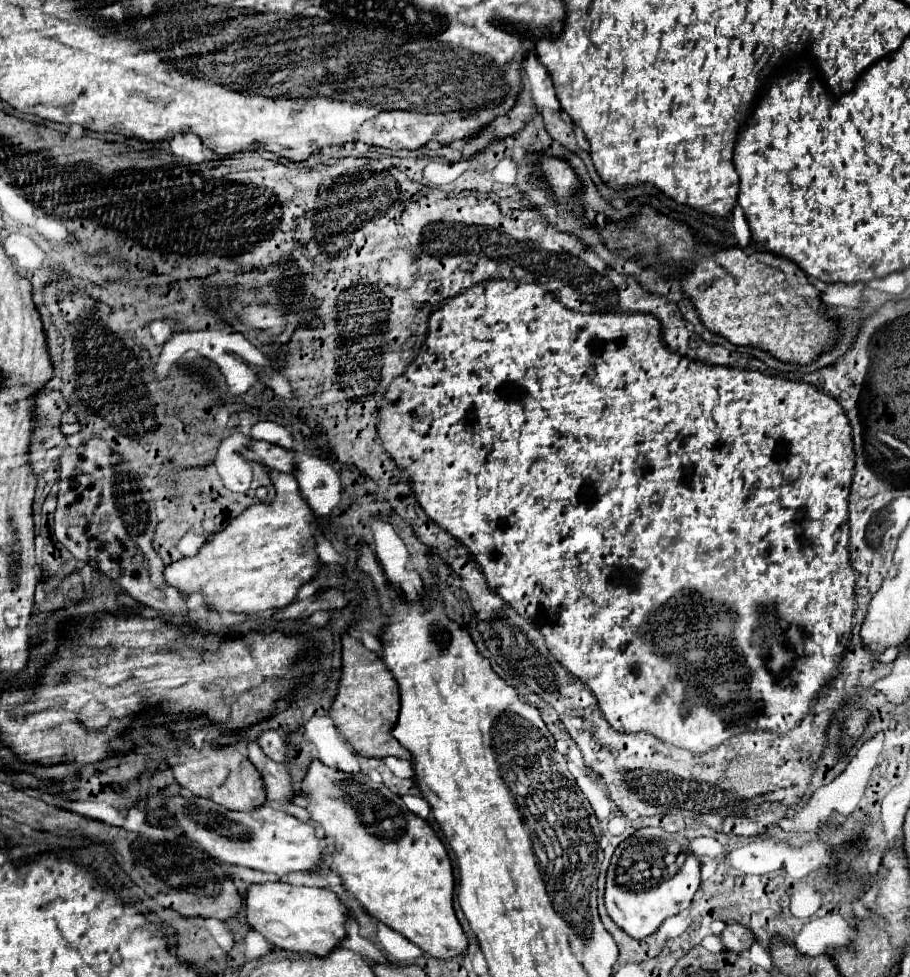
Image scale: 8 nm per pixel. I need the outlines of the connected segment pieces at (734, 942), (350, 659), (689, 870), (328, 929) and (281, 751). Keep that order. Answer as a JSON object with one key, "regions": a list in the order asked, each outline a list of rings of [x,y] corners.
{"regions":[[[[733,923],[733,925],[727,925],[727,927],[723,929],[723,933],[719,935],[719,939],[721,939],[721,943],[723,943],[729,951],[739,953],[739,951],[751,947],[751,943],[753,943],[753,933],[751,933],[745,925]]],[[[343,633],[341,645],[341,679],[337,695],[329,709],[329,717],[361,757],[395,755],[409,761],[411,755],[407,749],[401,747],[399,741],[391,735],[391,729],[395,727],[399,715],[399,689],[393,675],[381,663],[379,655],[365,649],[363,643],[359,643],[353,635]]],[[[643,827],[635,831],[631,837],[627,837],[623,843],[619,843],[611,857],[605,883],[605,907],[615,925],[619,925],[633,939],[643,939],[653,935],[667,917],[673,917],[689,907],[699,887],[699,881],[699,861],[689,851],[685,839],[675,839],[671,833],[659,827]]],[[[267,881],[247,887],[245,917],[251,929],[259,931],[277,949],[327,955],[327,951],[335,949],[335,945],[339,945],[339,941],[345,937],[343,923],[349,913],[331,889]]],[[[265,729],[261,731],[261,735],[257,737],[257,745],[263,749],[263,753],[267,753],[273,761],[283,763],[285,761],[285,741],[283,735],[279,735],[273,729]]]]}

